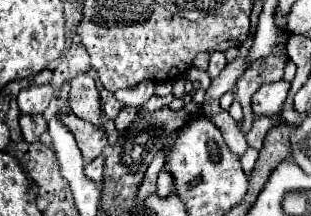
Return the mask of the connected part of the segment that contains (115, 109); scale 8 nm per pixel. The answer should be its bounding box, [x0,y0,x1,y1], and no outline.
[103,97,123,121]

